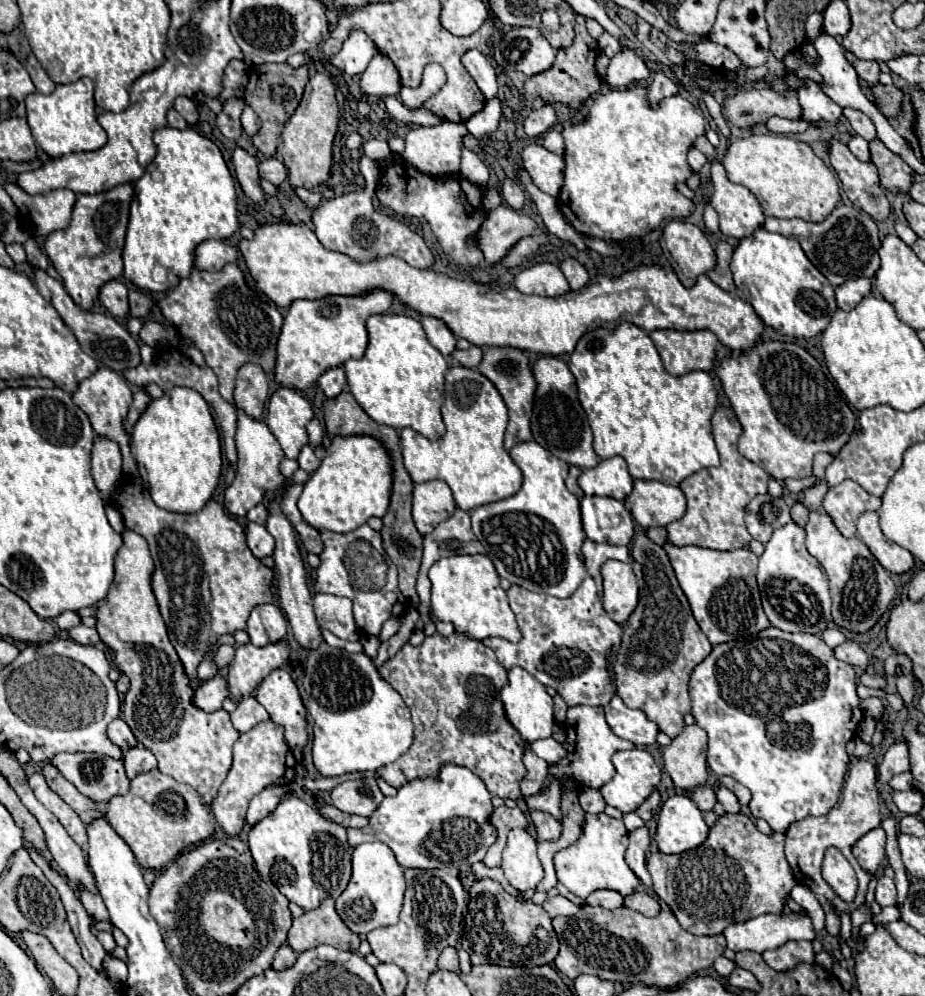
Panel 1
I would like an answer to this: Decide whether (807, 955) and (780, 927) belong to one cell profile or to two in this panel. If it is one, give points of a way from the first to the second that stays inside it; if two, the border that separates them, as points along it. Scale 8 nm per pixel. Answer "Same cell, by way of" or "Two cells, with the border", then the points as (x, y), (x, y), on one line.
Two cells, with the border (762, 954), (768, 949), (776, 949), (776, 947), (780, 947), (780, 945), (791, 940), (813, 942)

